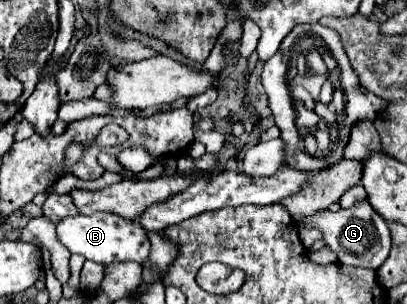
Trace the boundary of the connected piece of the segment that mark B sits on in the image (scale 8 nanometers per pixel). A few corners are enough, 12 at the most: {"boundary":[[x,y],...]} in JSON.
{"boundary":[[108,213],[56,225],[58,241],[88,261],[142,263],[148,233]]}

